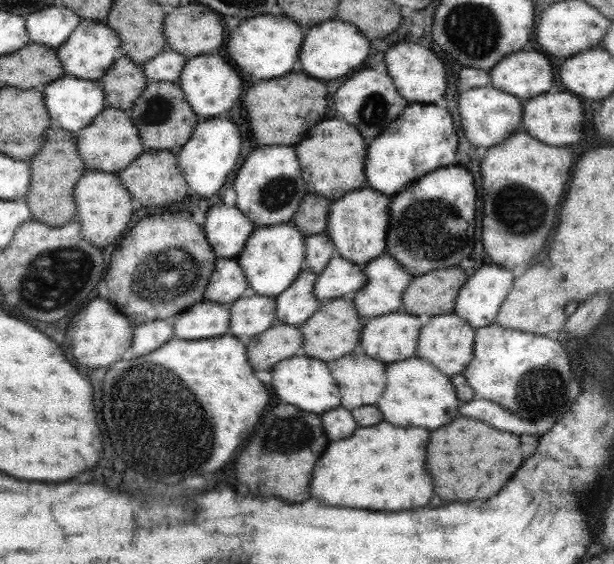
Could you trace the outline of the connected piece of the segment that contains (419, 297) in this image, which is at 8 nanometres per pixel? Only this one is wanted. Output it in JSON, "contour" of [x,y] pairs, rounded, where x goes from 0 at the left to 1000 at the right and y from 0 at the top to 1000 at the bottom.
{"contour":[[[746,473],[671,491],[653,523],[653,550],[674,560],[736,555],[748,509],[761,489]]]}

